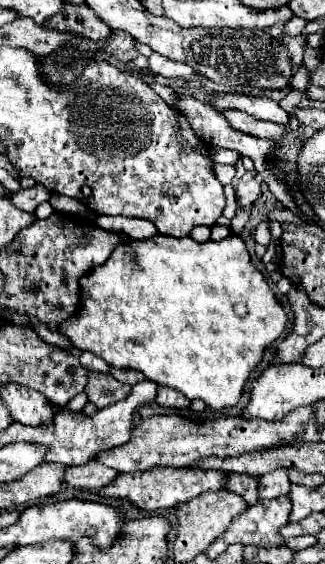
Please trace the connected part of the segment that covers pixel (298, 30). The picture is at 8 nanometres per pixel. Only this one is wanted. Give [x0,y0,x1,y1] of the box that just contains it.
[284,18,308,36]

